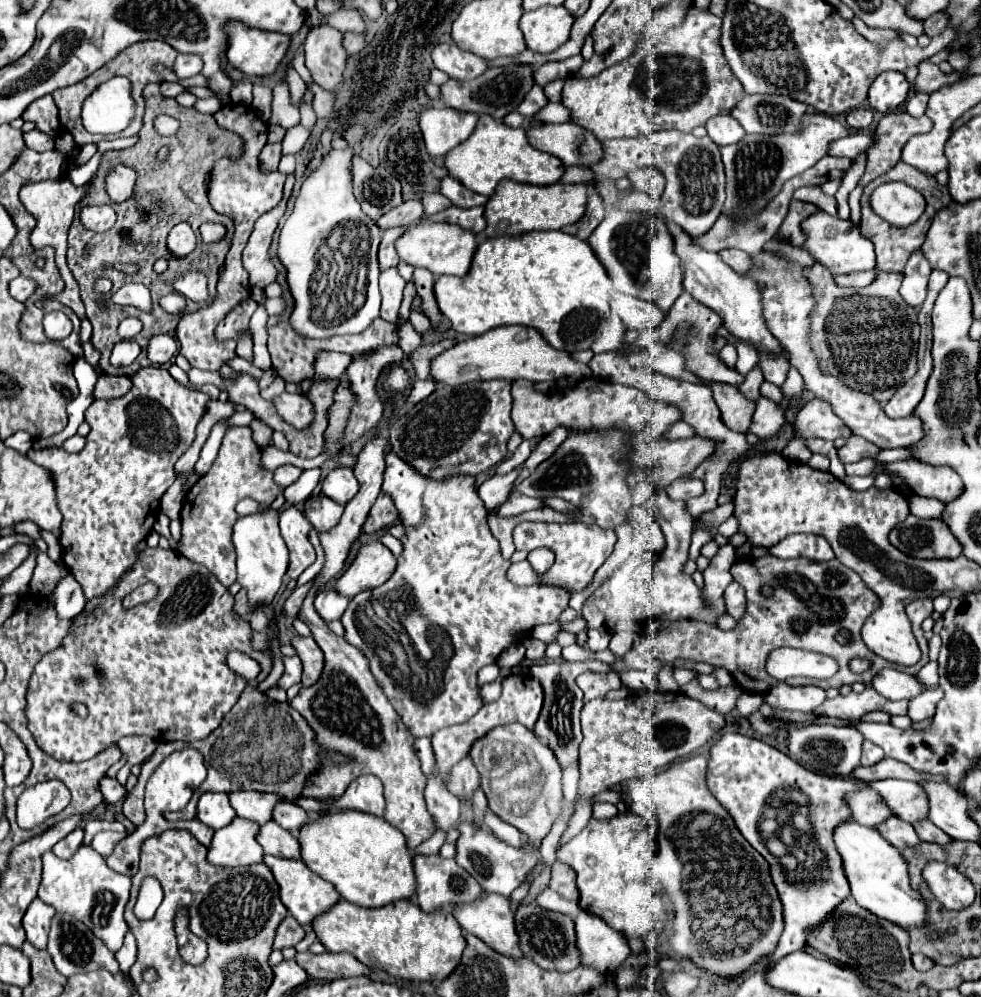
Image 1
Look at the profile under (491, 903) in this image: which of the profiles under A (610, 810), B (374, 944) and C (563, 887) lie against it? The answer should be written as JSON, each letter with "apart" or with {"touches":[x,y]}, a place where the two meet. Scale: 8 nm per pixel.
{"A":"apart","B":{"touches":[457,921]},"C":"apart"}

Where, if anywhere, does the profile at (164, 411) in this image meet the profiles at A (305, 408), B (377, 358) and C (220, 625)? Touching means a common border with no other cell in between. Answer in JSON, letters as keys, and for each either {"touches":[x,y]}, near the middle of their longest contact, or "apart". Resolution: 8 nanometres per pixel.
{"A":"apart","B":"apart","C":{"touches":[119,581]}}

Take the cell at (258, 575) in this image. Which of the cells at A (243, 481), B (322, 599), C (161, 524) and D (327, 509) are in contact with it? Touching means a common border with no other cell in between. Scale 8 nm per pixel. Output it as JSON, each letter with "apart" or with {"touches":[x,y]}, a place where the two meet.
{"A":{"touches":[235,549]},"B":"apart","C":"apart","D":"apart"}

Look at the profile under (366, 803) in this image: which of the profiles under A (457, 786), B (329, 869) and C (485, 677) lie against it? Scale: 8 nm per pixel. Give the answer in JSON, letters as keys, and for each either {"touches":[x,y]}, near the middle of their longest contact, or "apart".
{"A":"apart","B":{"touches":[351,810]},"C":"apart"}

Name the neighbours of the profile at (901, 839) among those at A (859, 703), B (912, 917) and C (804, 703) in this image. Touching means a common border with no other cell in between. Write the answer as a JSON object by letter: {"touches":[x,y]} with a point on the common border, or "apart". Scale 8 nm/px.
{"A":"apart","B":{"touches":[888,839]},"C":"apart"}

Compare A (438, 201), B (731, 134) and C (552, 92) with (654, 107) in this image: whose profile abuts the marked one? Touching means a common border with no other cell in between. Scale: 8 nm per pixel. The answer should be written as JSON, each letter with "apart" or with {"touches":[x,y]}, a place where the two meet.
{"A":"apart","B":{"touches":[716,114]},"C":{"touches":[562,89]}}

